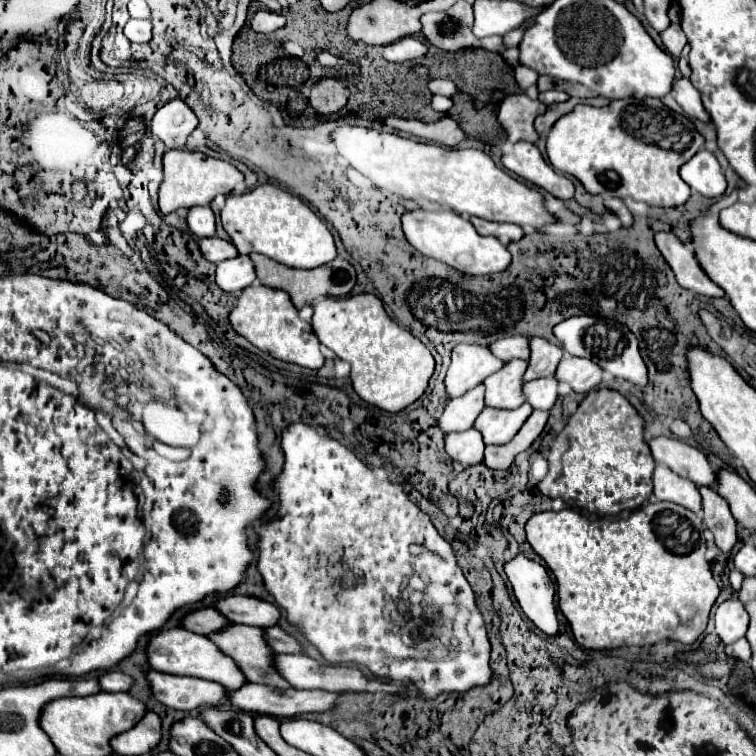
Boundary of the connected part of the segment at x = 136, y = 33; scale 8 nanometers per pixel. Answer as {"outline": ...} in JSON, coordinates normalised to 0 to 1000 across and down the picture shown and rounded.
{"outline":[[[171,26],[165,34],[165,48],[173,56],[197,56],[200,53],[200,26]]]}

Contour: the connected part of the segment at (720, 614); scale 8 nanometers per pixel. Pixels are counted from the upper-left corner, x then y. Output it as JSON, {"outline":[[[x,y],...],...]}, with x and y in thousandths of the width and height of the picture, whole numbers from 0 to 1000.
{"outline":[[[962,794],[946,807],[946,836],[951,844],[964,852],[985,841],[991,828],[991,812],[985,810],[978,794]]]}

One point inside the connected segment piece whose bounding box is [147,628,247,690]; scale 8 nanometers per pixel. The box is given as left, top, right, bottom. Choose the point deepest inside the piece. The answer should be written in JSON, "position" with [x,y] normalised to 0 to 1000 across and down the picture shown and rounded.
{"position":[233,861]}

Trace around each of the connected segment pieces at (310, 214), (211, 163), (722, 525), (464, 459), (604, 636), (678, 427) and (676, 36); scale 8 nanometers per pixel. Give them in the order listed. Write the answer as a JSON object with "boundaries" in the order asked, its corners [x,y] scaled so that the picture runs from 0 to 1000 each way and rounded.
{"boundaries":[[[[348,243],[319,259],[303,259],[292,278],[292,294],[316,336],[343,333],[382,354],[425,352],[446,339],[446,328],[433,296],[390,257]]],[[[224,198],[216,206],[218,238],[210,249],[210,278],[213,283],[226,283],[237,275],[253,275],[276,270],[290,257],[306,257],[321,238],[321,228],[316,228],[308,217],[287,209],[276,209],[269,201],[247,201],[247,198]]],[[[927,643],[925,651],[930,656],[933,696],[946,706],[946,720],[956,730],[967,730],[967,725],[975,717],[975,698],[972,698],[972,685],[962,669],[962,661],[935,643]]],[[[628,566],[615,571],[597,571],[589,577],[591,601],[615,616],[639,611],[639,593],[639,577]]],[[[866,664],[866,667],[856,667],[840,677],[835,677],[835,683],[829,685],[792,685],[792,688],[779,688],[774,683],[769,683],[766,677],[750,672],[750,675],[739,675],[739,677],[713,677],[705,680],[697,688],[697,714],[705,722],[705,728],[724,743],[724,749],[729,751],[729,757],[737,765],[737,786],[739,786],[739,804],[747,812],[747,817],[755,825],[758,841],[761,847],[774,854],[774,857],[787,857],[787,860],[811,860],[811,857],[821,857],[821,854],[853,854],[853,852],[866,852],[872,847],[898,847],[903,852],[917,852],[922,847],[922,841],[927,841],[935,831],[935,820],[938,820],[938,810],[940,802],[946,796],[946,791],[951,788],[951,775],[943,767],[938,743],[933,741],[933,714],[930,709],[930,690],[925,683],[919,683],[914,675],[890,667],[890,664]]],[[[896,553],[896,556],[888,558],[888,571],[890,571],[896,579],[901,579],[901,582],[906,582],[906,579],[914,577],[914,569],[911,569],[909,558],[901,556],[901,553]]],[[[888,32],[888,34],[874,45],[874,53],[877,53],[882,69],[885,69],[888,74],[893,74],[893,77],[901,71],[901,66],[903,66],[906,58],[909,58],[909,50],[906,50],[901,34],[896,34],[896,32]]]]}

